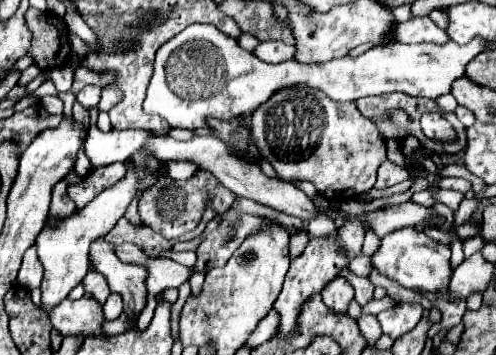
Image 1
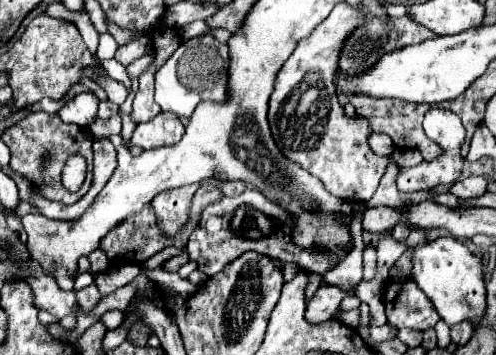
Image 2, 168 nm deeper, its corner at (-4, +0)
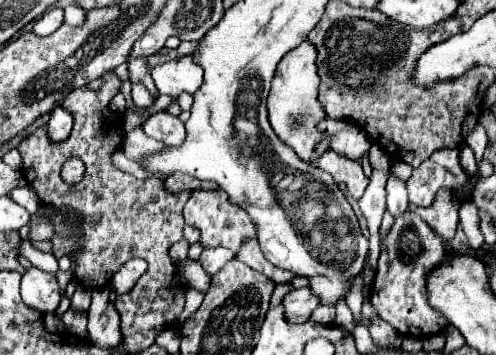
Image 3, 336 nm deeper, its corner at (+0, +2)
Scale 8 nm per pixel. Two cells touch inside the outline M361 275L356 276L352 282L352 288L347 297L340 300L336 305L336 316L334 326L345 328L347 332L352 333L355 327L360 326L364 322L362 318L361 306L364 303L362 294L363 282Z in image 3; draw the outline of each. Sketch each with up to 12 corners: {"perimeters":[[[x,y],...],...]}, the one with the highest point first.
{"perimeters":[[[361,275],[356,276],[352,288],[344,298],[355,326],[364,322],[361,306],[364,303]],[[344,299],[336,305],[334,326],[352,333],[355,329],[353,313]]]}

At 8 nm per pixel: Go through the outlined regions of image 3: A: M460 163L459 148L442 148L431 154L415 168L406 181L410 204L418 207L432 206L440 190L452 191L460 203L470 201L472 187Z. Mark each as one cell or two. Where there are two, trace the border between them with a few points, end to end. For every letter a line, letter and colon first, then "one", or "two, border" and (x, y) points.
A: one

